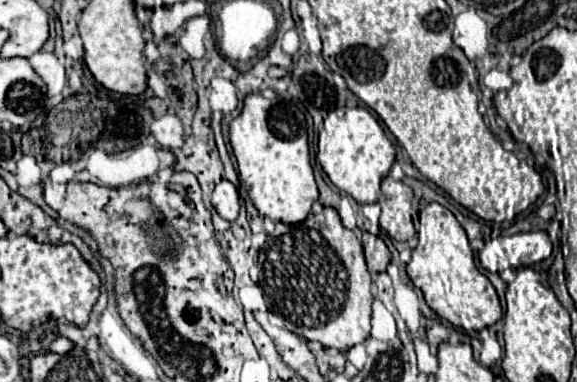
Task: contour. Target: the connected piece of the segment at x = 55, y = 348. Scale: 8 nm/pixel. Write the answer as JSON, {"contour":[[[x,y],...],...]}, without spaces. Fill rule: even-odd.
{"contour":[[[56,337],[52,343],[50,343],[50,347],[48,347],[48,351],[52,351],[52,353],[58,353],[58,355],[66,355],[70,349],[74,347],[74,343],[70,341],[70,339],[66,339],[66,337]]]}

